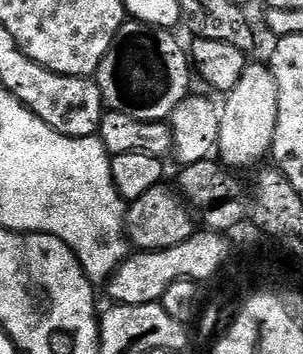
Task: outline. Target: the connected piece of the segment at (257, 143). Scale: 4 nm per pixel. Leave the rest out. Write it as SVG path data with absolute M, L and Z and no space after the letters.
M246 63L243 78L235 82L224 100L219 108L221 121L216 155L226 169L253 168L272 153L275 126L279 122L279 86L275 86L275 74L268 63Z

